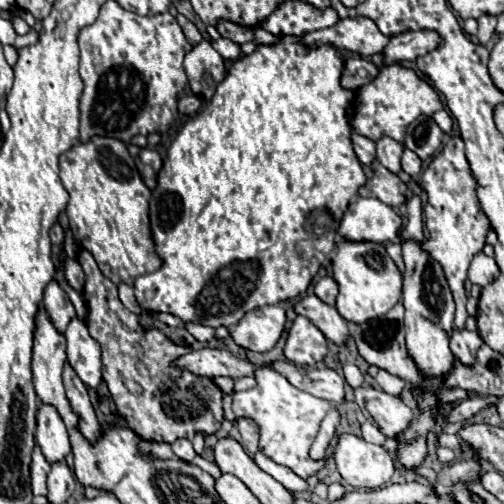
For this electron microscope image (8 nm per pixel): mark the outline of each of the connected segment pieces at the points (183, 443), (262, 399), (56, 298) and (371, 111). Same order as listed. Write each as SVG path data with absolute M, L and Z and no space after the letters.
M178 438L178 440L172 444L172 452L174 452L178 458L186 460L186 462L194 460L194 456L196 456L196 452L194 452L194 448L192 448L192 442L190 442L188 438Z
M260 366L254 372L256 378L256 388L246 390L246 392L236 392L234 394L234 404L232 410L236 416L248 416L252 418L258 428L260 428L260 450L272 458L276 464L282 464L290 468L294 474L300 478L310 478L316 474L326 460L312 460L308 456L308 450L318 434L320 422L324 420L326 412L330 410L330 404L322 398L316 398L308 392L302 392L294 388L284 376L280 376L272 366Z
M52 280L48 286L46 286L46 292L44 292L44 310L48 312L54 328L58 332L64 332L68 322L72 320L72 316L76 316L74 308L72 308L72 302L68 300L66 292L58 286L56 280Z
M400 64L384 66L376 80L372 80L368 86L356 90L354 98L354 120L352 130L360 136L366 136L370 140L380 140L382 136L394 138L398 144L404 142L406 128L412 120L416 120L420 114L434 114L436 110L444 108L438 92L412 68L404 68Z

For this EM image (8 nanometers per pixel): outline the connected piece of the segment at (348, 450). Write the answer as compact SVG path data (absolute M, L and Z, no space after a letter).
M340 434L334 446L334 462L340 476L354 488L380 488L394 474L394 460L376 444L354 434Z

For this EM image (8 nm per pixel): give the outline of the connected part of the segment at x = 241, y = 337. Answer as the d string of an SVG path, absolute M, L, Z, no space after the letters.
M264 306L244 314L240 324L230 328L234 342L252 352L268 352L284 330L284 310L280 306Z

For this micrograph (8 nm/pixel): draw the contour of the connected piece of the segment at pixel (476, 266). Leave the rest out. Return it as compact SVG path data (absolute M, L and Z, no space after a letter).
M480 252L480 254L474 256L474 260L470 264L468 280L472 284L478 284L478 286L488 286L498 274L500 274L500 270L498 270L496 260L488 258L484 252Z

